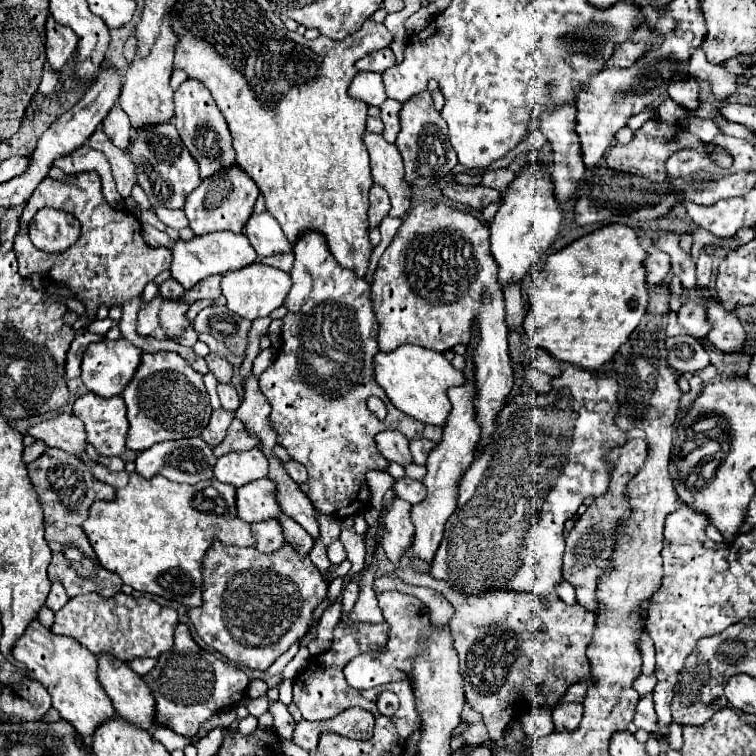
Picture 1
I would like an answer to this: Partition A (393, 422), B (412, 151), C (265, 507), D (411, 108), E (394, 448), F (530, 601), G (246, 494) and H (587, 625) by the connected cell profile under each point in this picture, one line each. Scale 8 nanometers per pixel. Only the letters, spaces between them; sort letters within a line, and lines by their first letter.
A
B D
C G
E
F H

